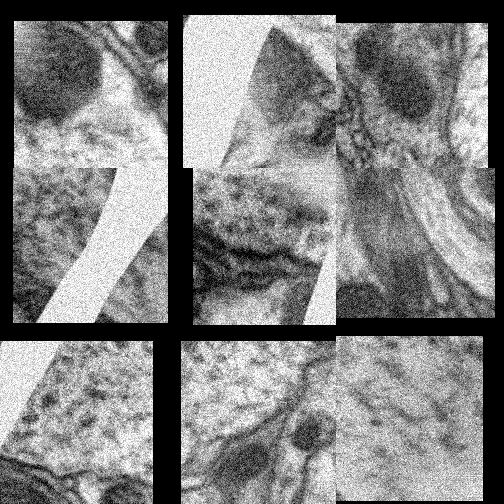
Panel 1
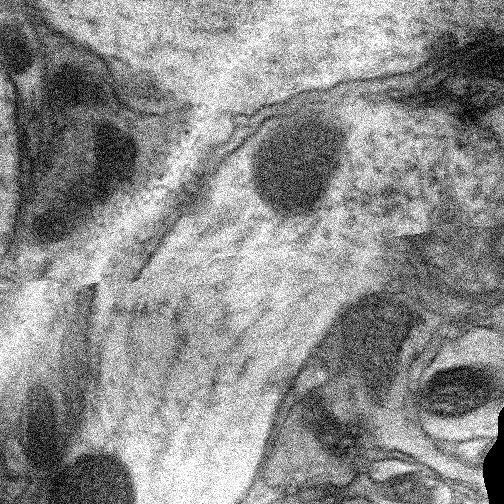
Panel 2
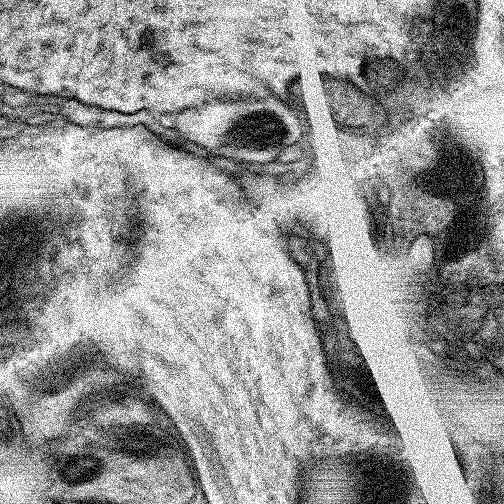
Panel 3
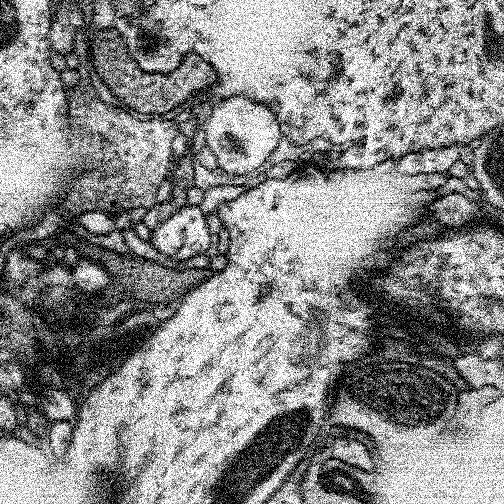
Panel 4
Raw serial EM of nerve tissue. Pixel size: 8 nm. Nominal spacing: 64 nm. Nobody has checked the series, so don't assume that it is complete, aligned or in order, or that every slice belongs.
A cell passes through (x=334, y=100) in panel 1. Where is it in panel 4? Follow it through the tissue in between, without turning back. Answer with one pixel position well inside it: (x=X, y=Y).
(x=348, y=451)

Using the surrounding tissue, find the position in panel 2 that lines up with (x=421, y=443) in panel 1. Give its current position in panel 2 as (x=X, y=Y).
(x=187, y=428)

